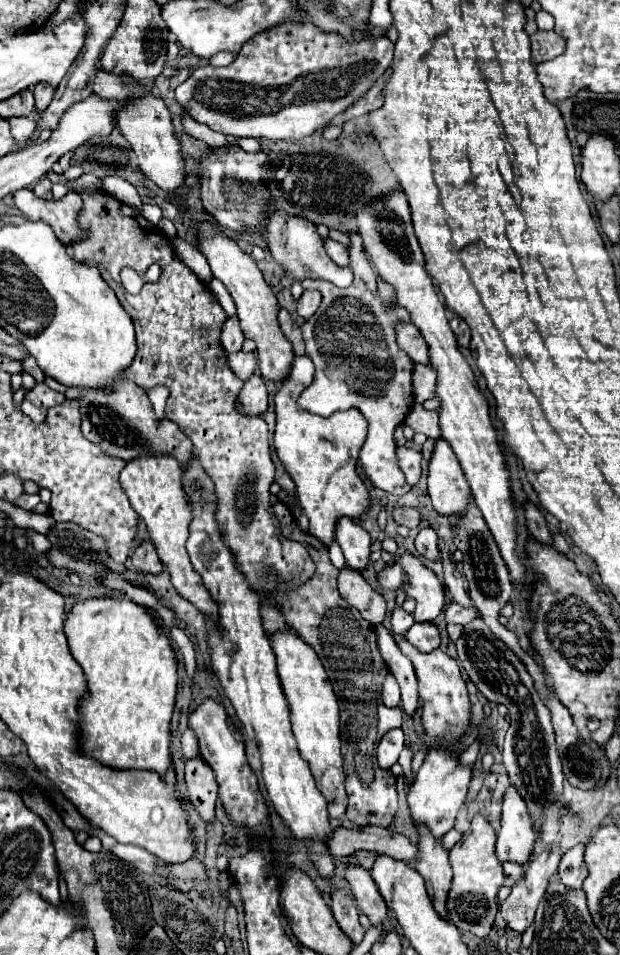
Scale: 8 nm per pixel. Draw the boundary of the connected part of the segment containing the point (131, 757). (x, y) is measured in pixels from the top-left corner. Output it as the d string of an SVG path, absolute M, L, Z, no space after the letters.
M128 597L88 599L72 607L64 621L70 653L82 667L88 691L78 705L80 721L80 753L98 759L112 769L128 771L154 771L160 777L170 767L170 719L176 697L176 655L168 637L156 627L154 619Z

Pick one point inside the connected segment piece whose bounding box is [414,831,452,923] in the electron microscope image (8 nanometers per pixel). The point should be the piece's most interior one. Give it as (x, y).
(433, 865)

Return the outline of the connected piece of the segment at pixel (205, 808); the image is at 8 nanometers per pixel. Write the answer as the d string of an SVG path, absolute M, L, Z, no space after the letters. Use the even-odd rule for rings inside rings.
M202 757L186 759L186 791L190 803L202 815L204 821L214 819L214 805L216 805L216 779L214 771L202 761Z

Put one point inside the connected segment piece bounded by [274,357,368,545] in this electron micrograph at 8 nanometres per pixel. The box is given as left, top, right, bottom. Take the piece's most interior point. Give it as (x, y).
(319, 453)

